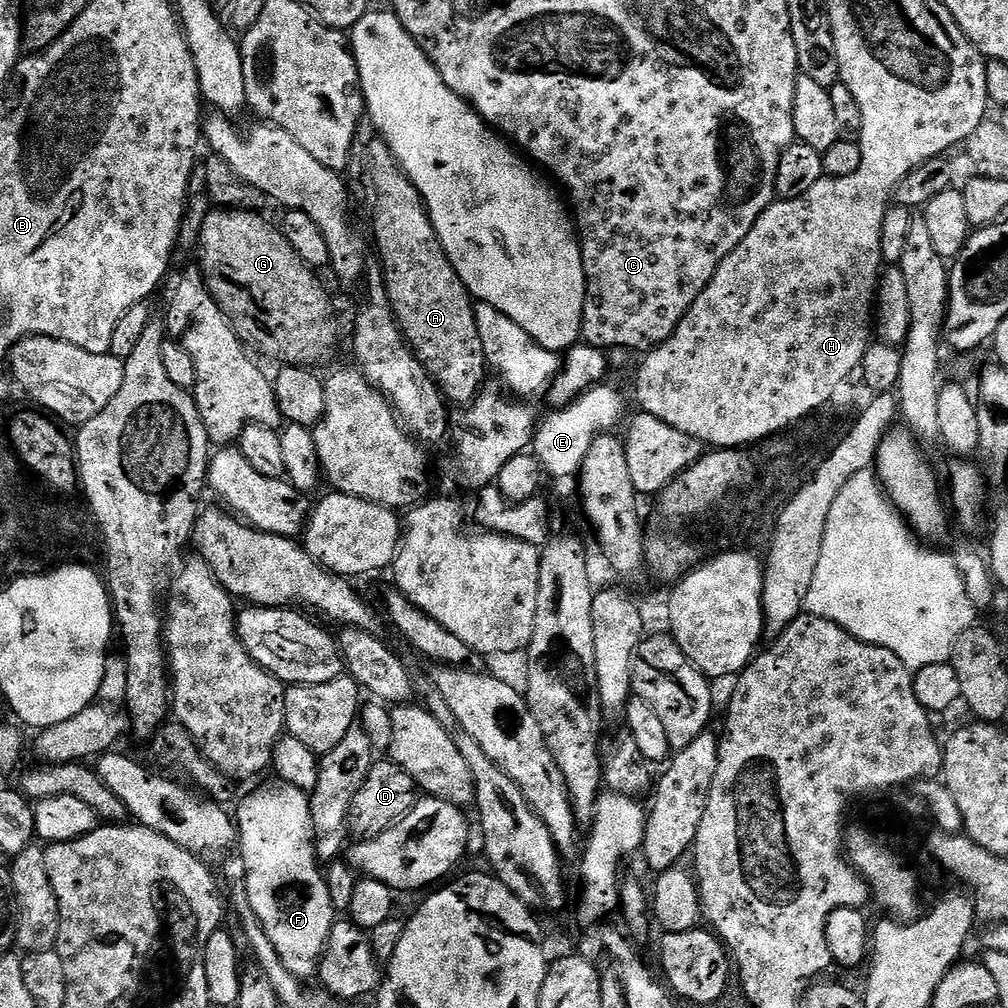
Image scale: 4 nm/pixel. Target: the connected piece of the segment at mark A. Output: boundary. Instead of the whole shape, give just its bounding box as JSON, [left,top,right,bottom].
[372,138,486,406]

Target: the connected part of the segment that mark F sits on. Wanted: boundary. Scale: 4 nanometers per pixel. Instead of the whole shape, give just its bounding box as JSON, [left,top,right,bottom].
[234,778,338,982]

